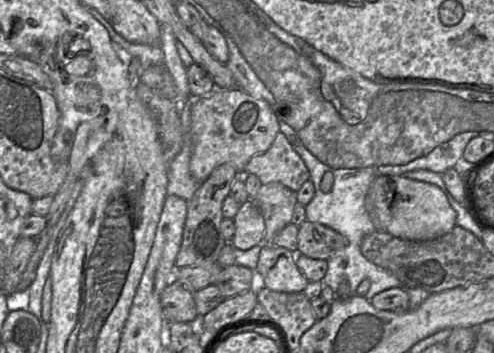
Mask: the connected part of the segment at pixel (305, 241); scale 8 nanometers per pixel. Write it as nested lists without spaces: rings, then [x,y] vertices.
[[[305,220],[298,227],[297,244],[302,255],[327,260],[333,253],[345,248],[348,239],[328,226]]]

